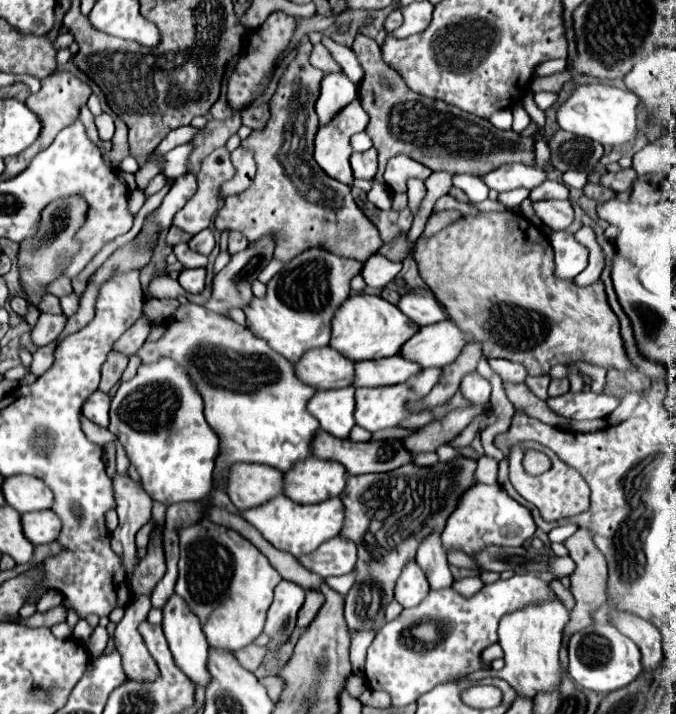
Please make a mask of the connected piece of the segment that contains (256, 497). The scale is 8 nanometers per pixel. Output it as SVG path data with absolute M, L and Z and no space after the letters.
M234 463L226 481L226 493L238 511L258 507L282 493L282 471L268 465Z

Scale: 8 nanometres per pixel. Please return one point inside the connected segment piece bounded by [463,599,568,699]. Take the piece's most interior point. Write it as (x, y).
(531, 638)

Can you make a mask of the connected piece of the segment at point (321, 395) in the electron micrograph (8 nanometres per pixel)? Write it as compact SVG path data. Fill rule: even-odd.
M354 389L316 391L308 401L308 411L318 419L322 431L344 439L354 427Z

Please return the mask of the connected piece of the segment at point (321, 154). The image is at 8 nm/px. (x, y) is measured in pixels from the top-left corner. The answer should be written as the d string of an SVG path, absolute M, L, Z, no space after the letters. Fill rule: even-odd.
M356 99L352 105L344 107L328 127L320 127L316 133L316 149L314 159L326 171L328 177L352 185L352 169L350 169L350 137L366 129L368 115Z

